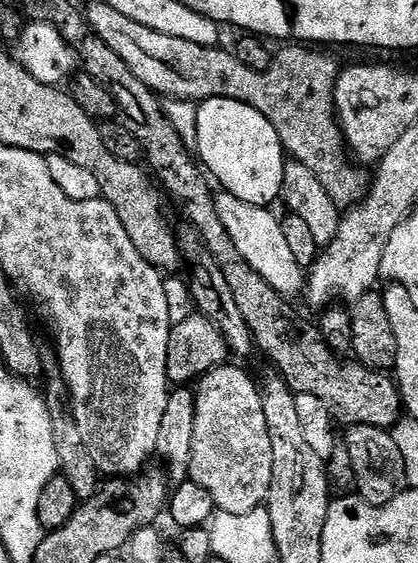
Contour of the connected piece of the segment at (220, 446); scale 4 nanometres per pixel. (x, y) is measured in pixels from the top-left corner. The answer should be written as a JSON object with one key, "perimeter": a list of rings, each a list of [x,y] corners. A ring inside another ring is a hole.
{"perimeter":[[[231,366],[214,367],[198,380],[195,391],[197,421],[193,421],[193,453],[189,479],[209,492],[219,511],[240,515],[253,513],[253,509],[266,504],[269,485],[273,481],[273,445],[269,441],[269,425],[265,425],[260,384],[255,384],[241,368]]]}

